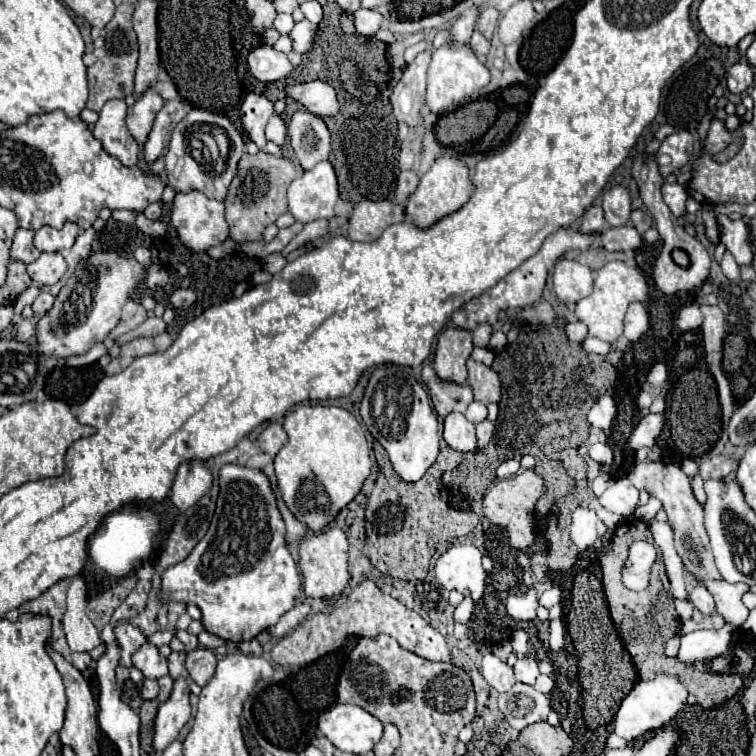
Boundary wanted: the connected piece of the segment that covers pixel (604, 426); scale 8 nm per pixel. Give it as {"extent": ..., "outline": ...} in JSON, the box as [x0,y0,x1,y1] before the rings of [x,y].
{"extent":[588,395,616,433],"outline":[[[610,395],[600,397],[598,403],[588,413],[590,425],[604,431],[604,433],[610,433],[614,419],[616,419],[616,403],[614,403],[614,399]]]}

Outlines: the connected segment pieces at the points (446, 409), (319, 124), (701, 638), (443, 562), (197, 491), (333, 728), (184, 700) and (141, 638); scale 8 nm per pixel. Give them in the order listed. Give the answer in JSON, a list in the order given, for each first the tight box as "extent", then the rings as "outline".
[{"extent":[422,365,472,417],"outline":[[[424,365],[422,371],[422,381],[430,391],[434,409],[440,417],[446,417],[452,411],[460,411],[464,413],[466,407],[472,403],[472,389],[468,385],[456,385],[454,381],[446,381],[446,379],[438,379],[432,365]]]},{"extent":[288,111,330,171],"outline":[[[296,111],[288,125],[290,145],[304,171],[330,155],[330,131],[324,121],[308,111]]]},{"extent":[678,623,738,665],"outline":[[[724,623],[720,629],[704,629],[682,635],[682,645],[678,651],[678,659],[686,665],[696,661],[706,661],[718,655],[730,653],[732,635],[738,627],[732,623]]]},{"extent":[434,543,488,601],"outline":[[[472,543],[450,547],[438,557],[434,573],[444,589],[456,589],[462,595],[470,595],[474,601],[480,601],[488,577],[482,567],[482,553]]]},{"extent":[170,461,212,513],"outline":[[[200,461],[182,463],[170,493],[170,499],[176,505],[178,513],[184,513],[190,505],[194,505],[210,489],[210,485],[212,485],[212,475],[206,463]]]},{"extent":[318,703,382,753],"outline":[[[336,703],[318,719],[318,729],[342,751],[368,753],[382,737],[382,723],[366,709],[352,703]]]},{"extent":[154,675,190,753],"outline":[[[182,675],[174,681],[174,689],[158,709],[156,727],[154,727],[154,749],[162,753],[176,737],[178,731],[190,719],[190,683],[188,677]]]},{"extent":[114,623,146,665],"outline":[[[132,623],[116,625],[116,627],[114,627],[114,635],[116,635],[116,639],[118,639],[120,647],[122,647],[122,659],[120,659],[120,663],[122,663],[122,665],[132,665],[130,657],[132,657],[132,653],[134,653],[140,645],[146,643],[146,635],[144,635],[136,625],[132,625]]]}]

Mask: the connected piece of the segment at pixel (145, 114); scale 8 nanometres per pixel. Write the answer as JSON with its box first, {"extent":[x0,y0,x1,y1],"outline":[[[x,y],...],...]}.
{"extent":[126,85,164,147],"outline":[[[152,85],[136,99],[136,103],[132,107],[128,107],[128,115],[126,115],[128,131],[134,135],[134,139],[138,141],[140,147],[144,145],[144,141],[152,129],[152,123],[156,119],[156,113],[162,109],[162,105],[164,105],[164,99]]]}

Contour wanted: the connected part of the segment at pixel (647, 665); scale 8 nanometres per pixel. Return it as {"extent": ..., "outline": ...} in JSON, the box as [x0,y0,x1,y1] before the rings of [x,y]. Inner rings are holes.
{"extent":[600,519,678,679],"outline":[[[638,519],[624,521],[612,535],[612,549],[608,553],[604,553],[600,559],[602,585],[604,585],[606,599],[608,599],[610,615],[612,615],[614,627],[624,643],[624,647],[632,655],[632,661],[638,669],[640,679],[650,679],[656,673],[668,673],[668,669],[672,667],[672,661],[668,661],[664,657],[664,643],[676,635],[676,627],[678,627],[678,613],[674,609],[674,599],[668,593],[670,582],[661,559],[662,552],[660,550],[658,550],[658,557],[653,565],[652,573],[650,573],[650,583],[644,591],[630,591],[622,583],[622,569],[628,559],[630,543],[634,543],[636,539],[650,541],[651,538],[653,537],[644,521],[638,521]]]}

